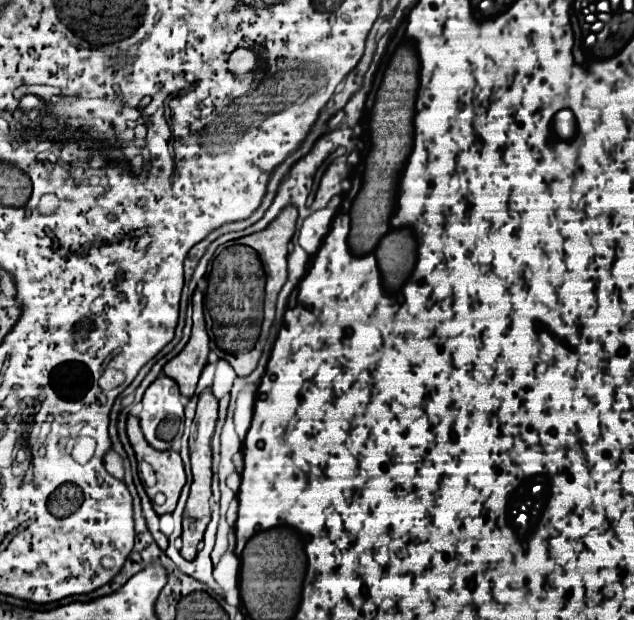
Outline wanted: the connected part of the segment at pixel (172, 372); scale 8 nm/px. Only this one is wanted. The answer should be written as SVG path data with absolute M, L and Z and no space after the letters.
M196 291L192 297L194 305L194 327L192 327L192 337L182 349L180 355L176 355L172 361L164 365L164 375L174 379L180 387L180 393L184 397L192 397L196 391L196 383L200 379L200 373L204 365L208 363L208 333L206 333L206 323L204 323L204 313L202 313L202 293Z

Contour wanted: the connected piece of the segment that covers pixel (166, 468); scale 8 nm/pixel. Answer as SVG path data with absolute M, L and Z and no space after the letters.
M132 415L128 417L128 423L126 423L126 435L130 439L130 445L132 445L134 453L136 453L138 463L142 463L142 461L150 463L150 467L156 473L156 485L152 489L148 489L150 499L152 499L154 493L164 493L166 495L166 503L160 505L160 507L154 505L154 511L158 515L172 513L176 509L180 491L182 491L182 487L186 483L186 475L184 475L184 465L182 465L180 453L152 449L142 437L138 419L132 417Z

